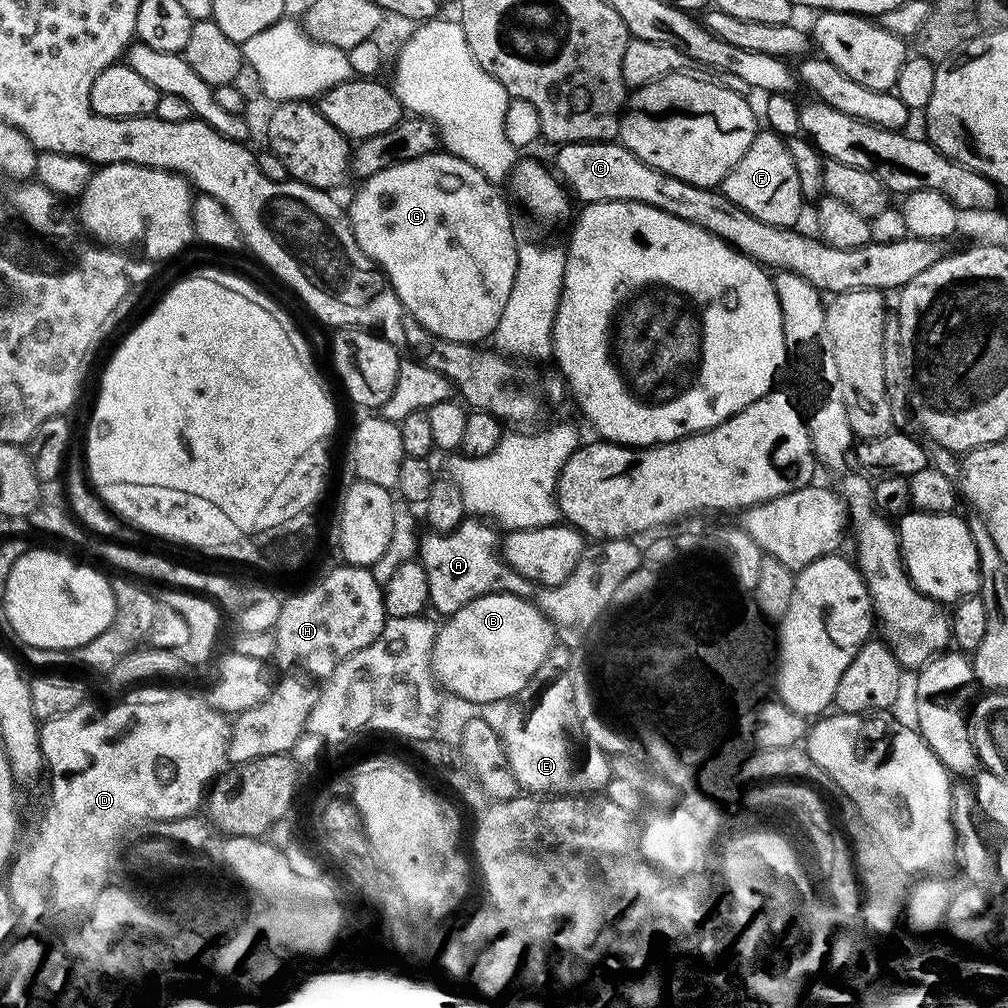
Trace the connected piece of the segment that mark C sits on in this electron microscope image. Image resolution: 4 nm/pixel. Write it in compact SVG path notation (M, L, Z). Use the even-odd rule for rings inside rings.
M578 142L562 144L555 149L551 167L564 187L585 205L602 202L634 202L654 206L674 218L696 224L725 240L738 252L743 252L761 266L772 270L797 272L824 294L878 288L899 290L910 278L918 278L922 270L934 266L945 255L946 248L939 240L923 240L917 236L903 236L898 242L871 242L860 248L834 248L815 235L803 236L795 227L770 226L742 210L724 197L716 188L699 188L682 182L638 158L623 142Z

